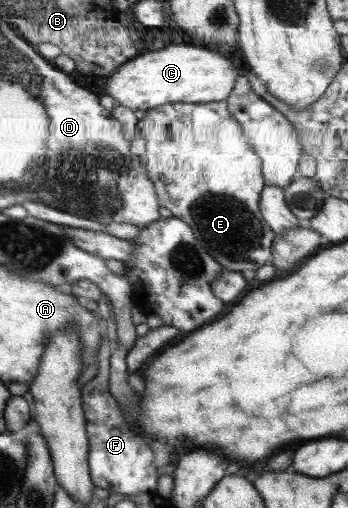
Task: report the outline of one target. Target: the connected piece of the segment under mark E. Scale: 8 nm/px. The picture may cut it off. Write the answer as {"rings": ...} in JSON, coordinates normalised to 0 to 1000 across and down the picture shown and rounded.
{"rings":[[[652,199],[609,203],[483,203],[425,217],[397,250],[420,272],[414,329],[443,360],[460,407],[491,415],[494,427],[523,431],[555,451],[603,502],[649,531],[698,535],[739,531],[782,510],[790,459],[747,417],[747,386],[761,356],[753,321],[724,293],[701,252],[661,222]]]}

